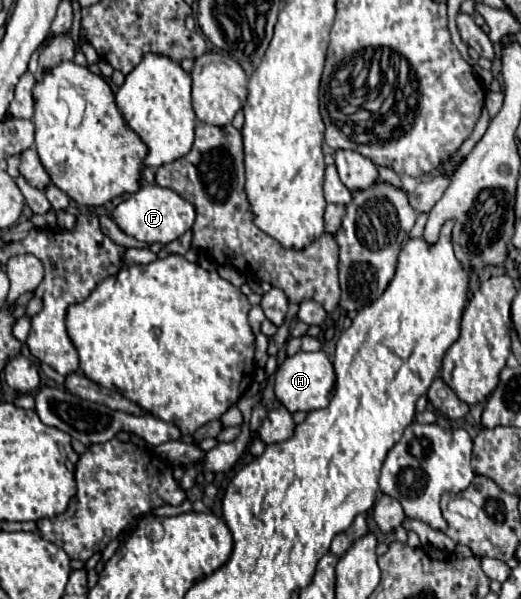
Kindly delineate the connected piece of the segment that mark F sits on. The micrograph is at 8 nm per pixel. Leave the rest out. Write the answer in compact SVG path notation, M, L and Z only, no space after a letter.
M143 184L135 194L131 194L131 198L127 198L125 202L121 202L111 218L117 222L117 226L143 242L161 242L161 244L169 244L173 240L177 240L183 232L187 232L193 222L195 222L195 206L191 202L187 202L183 196L179 196L177 192L169 190L169 188L161 188L161 186L153 186L153 184Z

